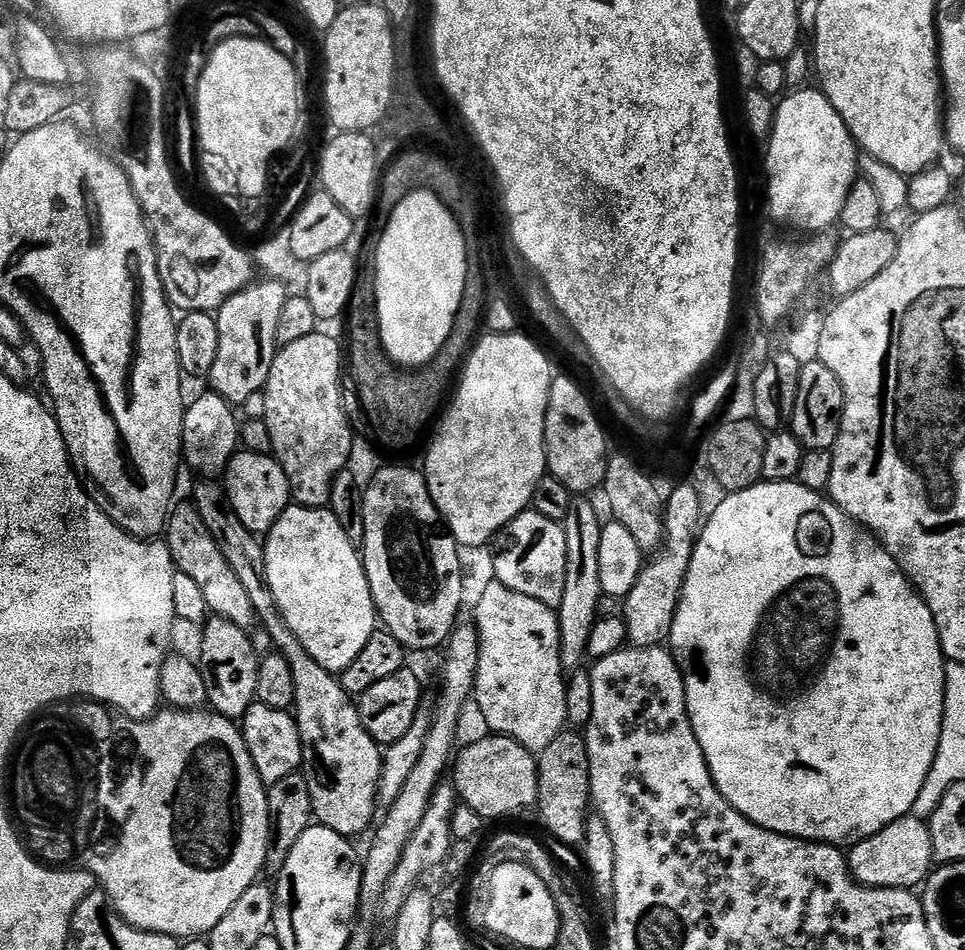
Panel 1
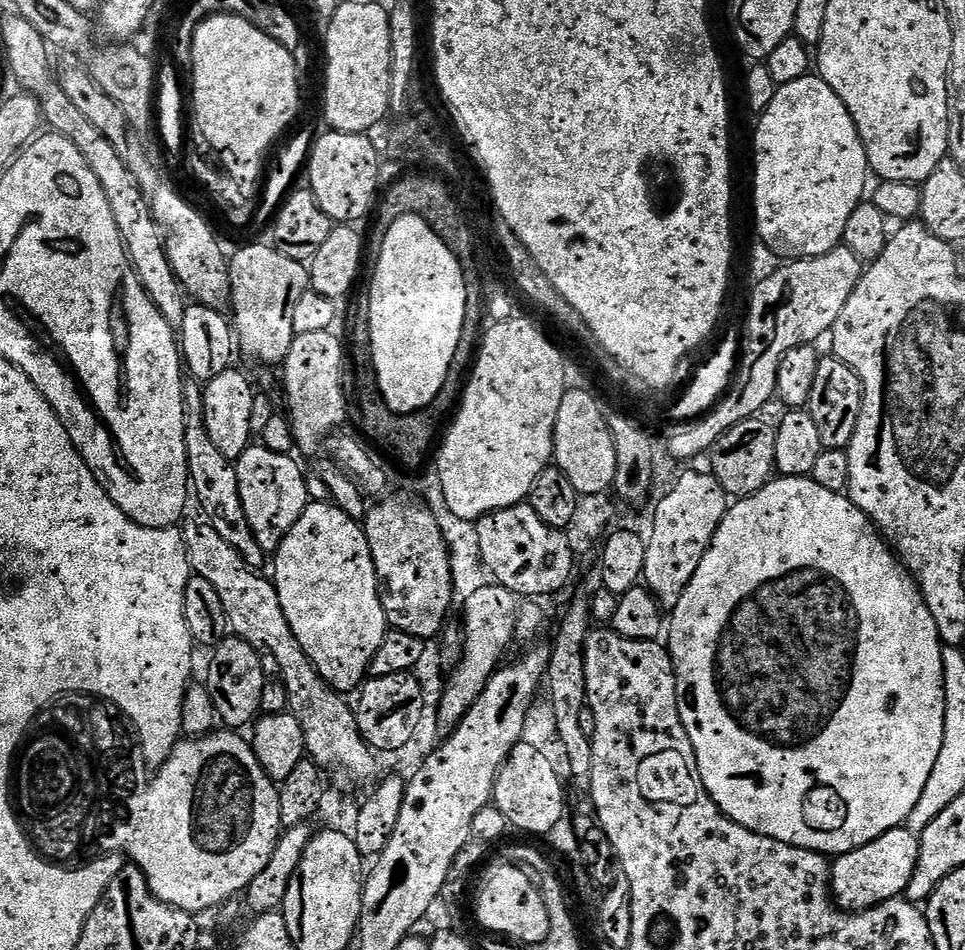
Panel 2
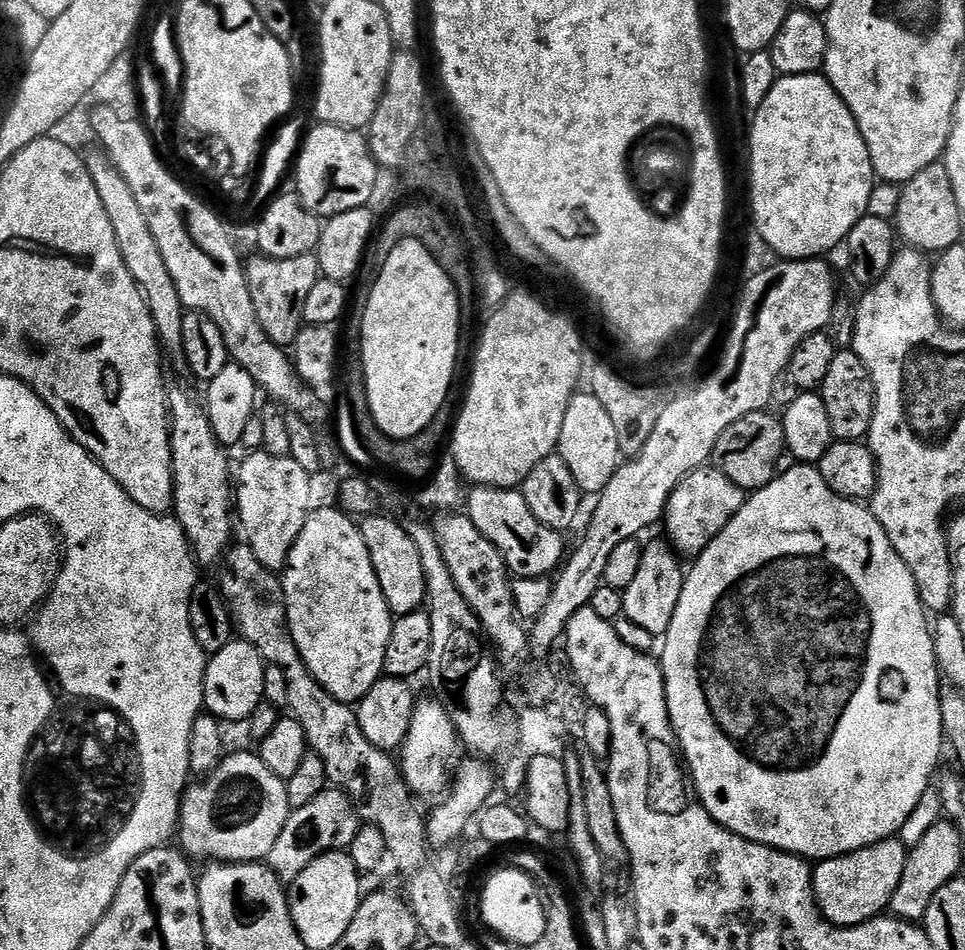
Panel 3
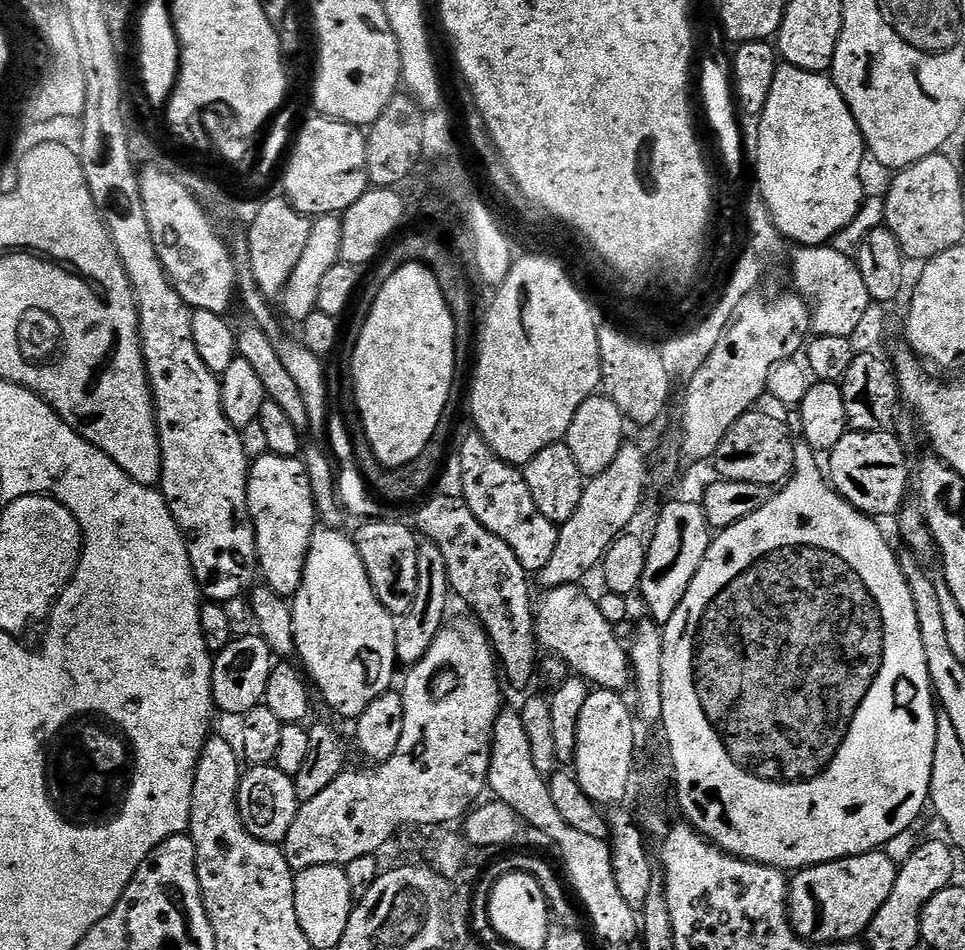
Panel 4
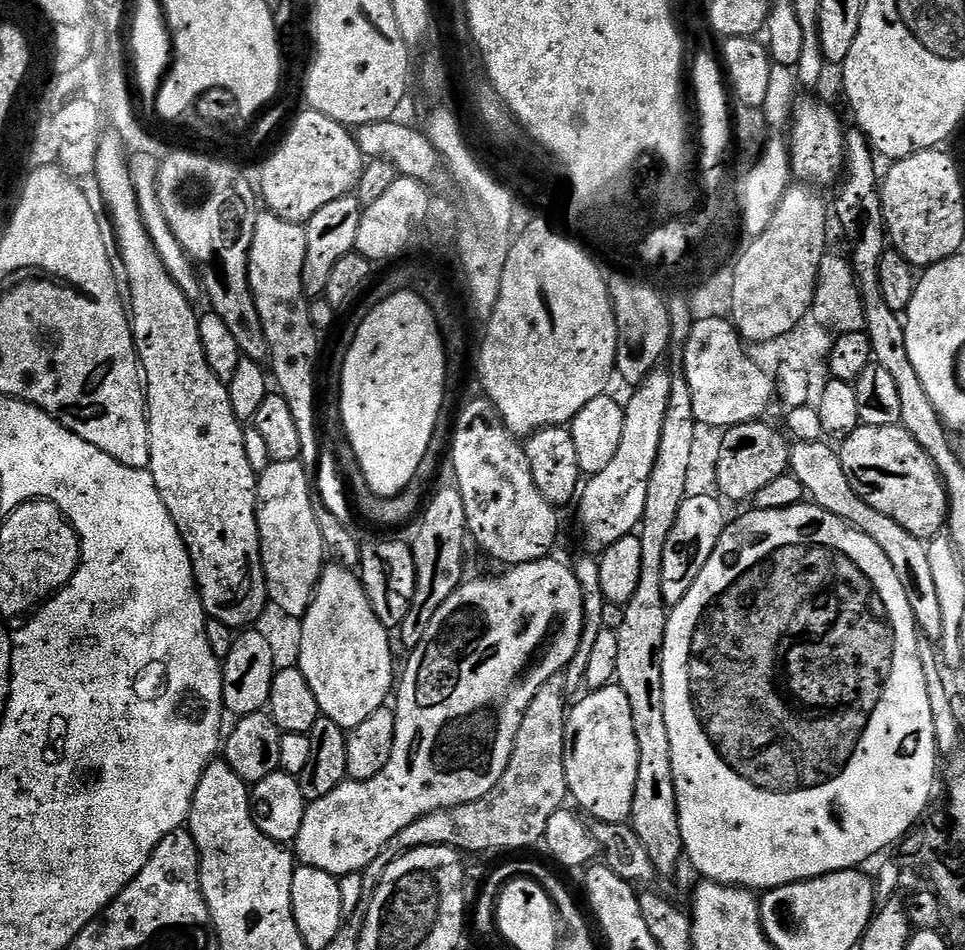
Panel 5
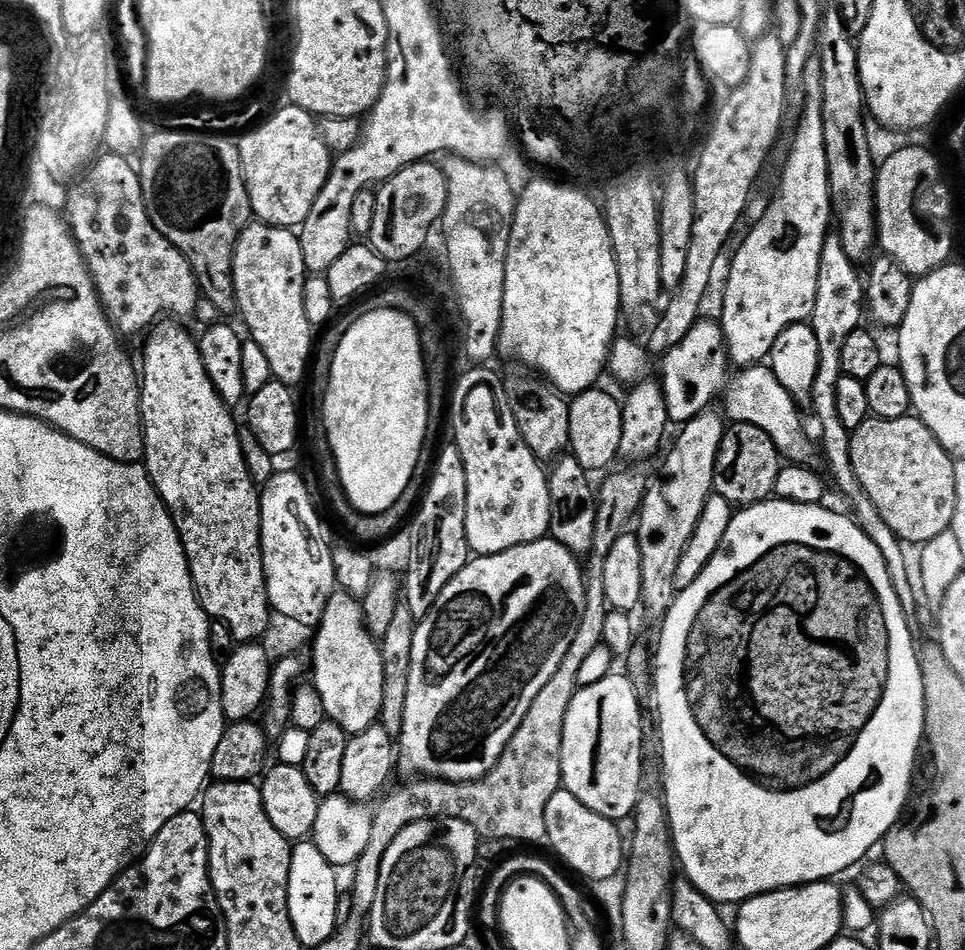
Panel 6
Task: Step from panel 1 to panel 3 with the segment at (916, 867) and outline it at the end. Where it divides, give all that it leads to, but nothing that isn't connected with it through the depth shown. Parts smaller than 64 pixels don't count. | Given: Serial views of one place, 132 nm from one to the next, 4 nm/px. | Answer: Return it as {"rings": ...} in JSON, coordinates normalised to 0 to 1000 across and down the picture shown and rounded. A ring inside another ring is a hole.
{"rings":[[[925,882],[885,895],[876,901],[849,906],[841,919],[841,936],[846,938],[850,960],[867,977],[887,977],[913,963],[923,953],[931,928],[935,928],[941,898],[937,887],[932,882]]]}

